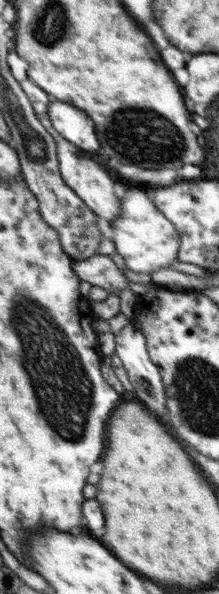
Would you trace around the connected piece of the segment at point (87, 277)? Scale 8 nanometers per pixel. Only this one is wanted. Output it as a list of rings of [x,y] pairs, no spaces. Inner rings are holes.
[[[96,254],[90,259],[76,262],[73,260],[73,272],[81,281],[92,286],[104,288],[107,292],[120,291],[128,287],[137,296],[146,294],[152,288],[152,281],[147,279],[144,283],[132,283],[123,270],[119,269],[110,256]]]

